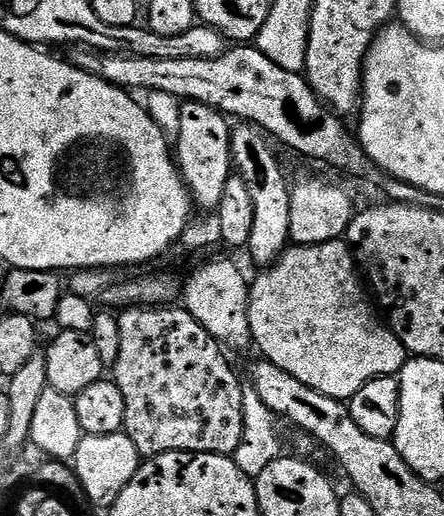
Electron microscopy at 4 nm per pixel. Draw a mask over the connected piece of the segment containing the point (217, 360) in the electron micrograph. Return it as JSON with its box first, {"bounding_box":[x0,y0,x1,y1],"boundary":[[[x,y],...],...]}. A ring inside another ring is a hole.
{"bounding_box":[113,305,244,460],"boundary":[[[168,305],[165,307],[128,307],[118,316],[120,331],[120,355],[113,368],[113,381],[117,389],[121,389],[121,397],[125,397],[125,421],[123,431],[137,445],[137,453],[144,460],[155,455],[164,455],[174,451],[188,451],[189,453],[209,453],[210,455],[234,456],[239,448],[243,436],[243,389],[244,384],[239,383],[233,368],[227,364],[224,348],[213,336],[211,336],[201,324],[182,306]]]}

